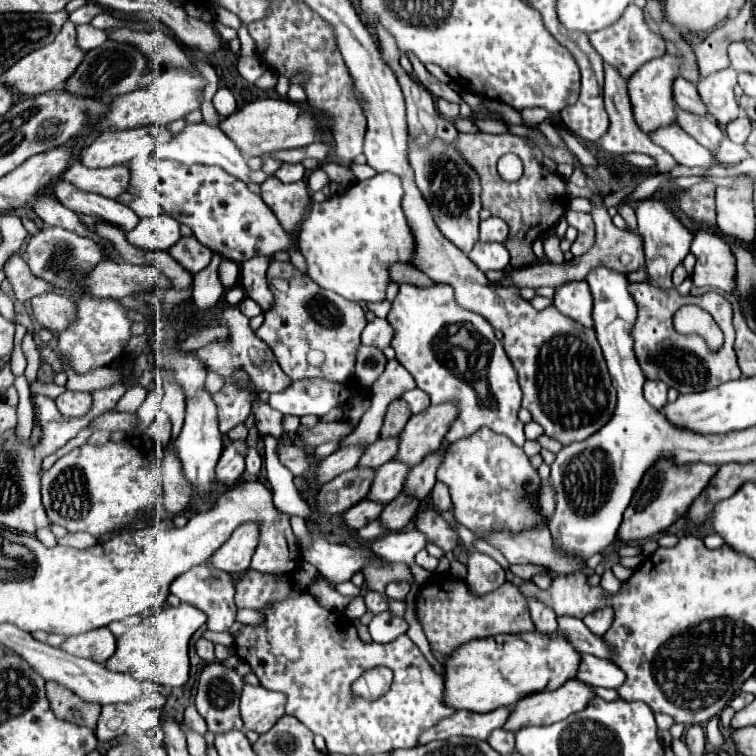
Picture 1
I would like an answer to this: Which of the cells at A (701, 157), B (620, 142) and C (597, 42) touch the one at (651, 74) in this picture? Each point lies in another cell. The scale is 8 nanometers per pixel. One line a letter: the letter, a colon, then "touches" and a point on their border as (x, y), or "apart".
A: touches (661, 127)
B: touches (633, 111)
C: touches (645, 63)

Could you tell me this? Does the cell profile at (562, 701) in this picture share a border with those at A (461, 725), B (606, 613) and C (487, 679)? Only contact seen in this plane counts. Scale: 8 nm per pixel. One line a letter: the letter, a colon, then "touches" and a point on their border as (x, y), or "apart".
A: touches (508, 716)
B: apart
C: touches (544, 690)

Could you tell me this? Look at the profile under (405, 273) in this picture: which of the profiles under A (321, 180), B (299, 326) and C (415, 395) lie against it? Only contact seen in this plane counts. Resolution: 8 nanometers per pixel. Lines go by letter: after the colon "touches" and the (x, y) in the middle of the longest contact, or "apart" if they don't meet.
A: apart
B: apart
C: apart

